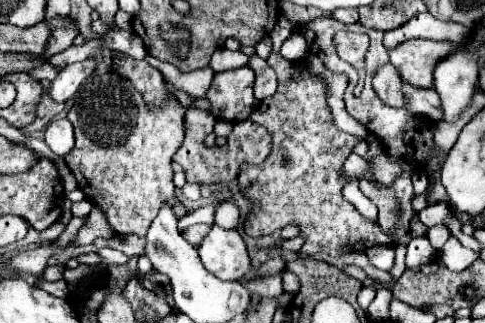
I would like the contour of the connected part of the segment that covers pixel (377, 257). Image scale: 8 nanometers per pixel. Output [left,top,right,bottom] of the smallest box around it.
[364,246,394,270]

